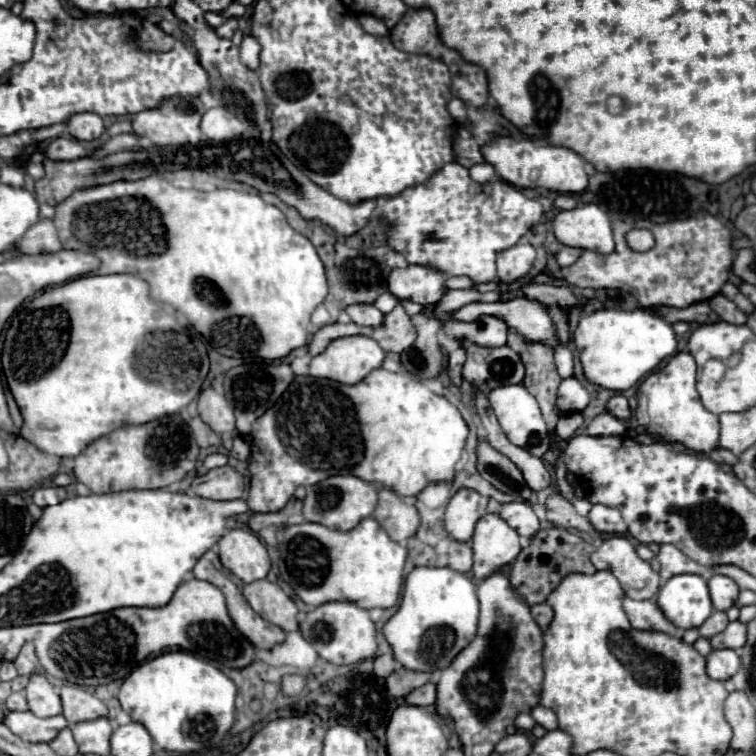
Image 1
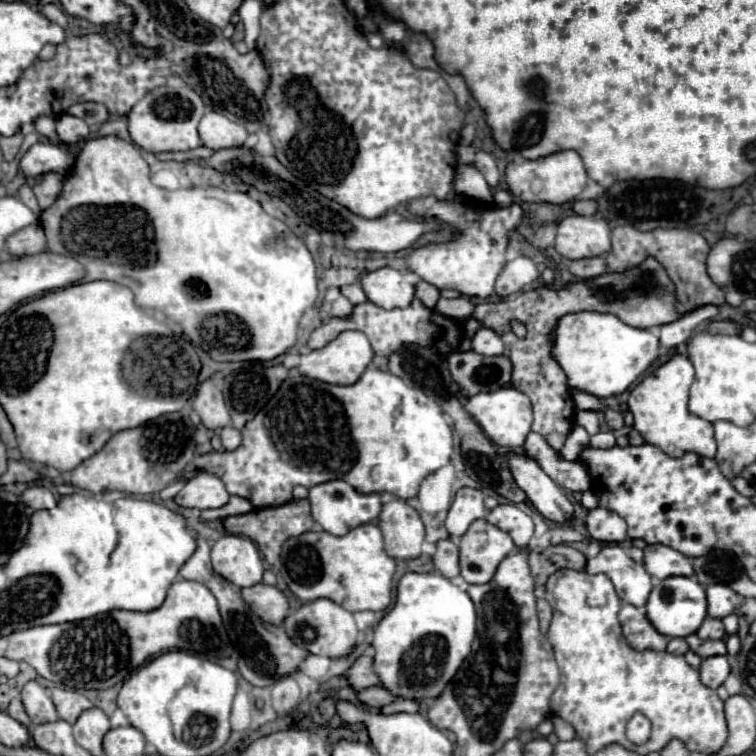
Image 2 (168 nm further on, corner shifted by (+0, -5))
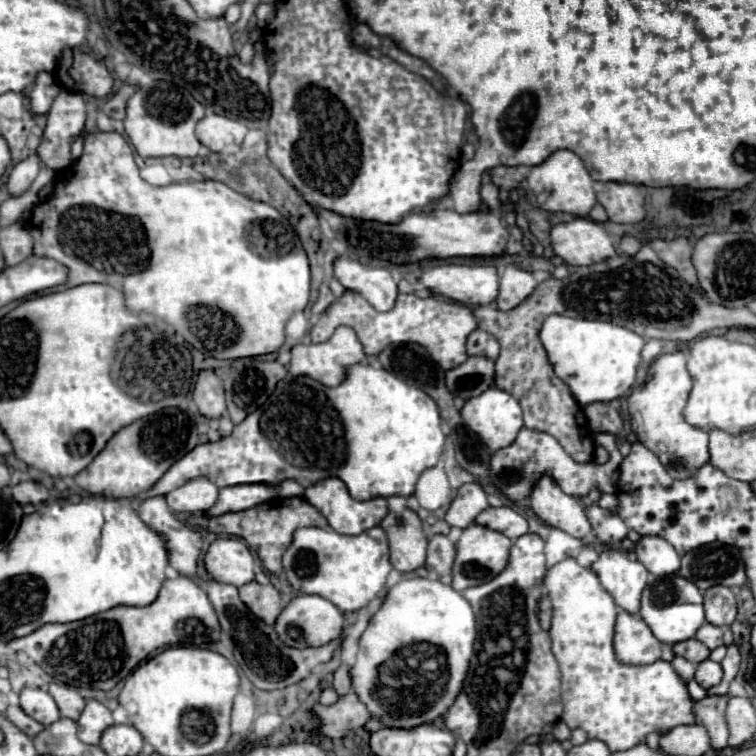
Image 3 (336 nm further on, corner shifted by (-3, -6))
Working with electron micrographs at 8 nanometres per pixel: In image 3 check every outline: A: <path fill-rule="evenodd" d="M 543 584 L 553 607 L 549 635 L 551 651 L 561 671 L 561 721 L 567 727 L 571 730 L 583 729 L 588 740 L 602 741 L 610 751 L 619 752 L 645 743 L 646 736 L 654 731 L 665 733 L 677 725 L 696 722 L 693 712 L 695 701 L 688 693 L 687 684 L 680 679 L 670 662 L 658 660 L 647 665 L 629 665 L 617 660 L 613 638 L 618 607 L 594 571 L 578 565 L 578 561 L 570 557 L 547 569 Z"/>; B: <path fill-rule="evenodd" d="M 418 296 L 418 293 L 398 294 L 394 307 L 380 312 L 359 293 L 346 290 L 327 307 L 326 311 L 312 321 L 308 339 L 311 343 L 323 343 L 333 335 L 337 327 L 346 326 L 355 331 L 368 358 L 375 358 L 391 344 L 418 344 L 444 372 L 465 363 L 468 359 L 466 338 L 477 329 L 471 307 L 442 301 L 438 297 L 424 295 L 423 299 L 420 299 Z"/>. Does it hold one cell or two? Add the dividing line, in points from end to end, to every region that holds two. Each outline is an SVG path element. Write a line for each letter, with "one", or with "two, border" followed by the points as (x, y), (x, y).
A: one
B: one

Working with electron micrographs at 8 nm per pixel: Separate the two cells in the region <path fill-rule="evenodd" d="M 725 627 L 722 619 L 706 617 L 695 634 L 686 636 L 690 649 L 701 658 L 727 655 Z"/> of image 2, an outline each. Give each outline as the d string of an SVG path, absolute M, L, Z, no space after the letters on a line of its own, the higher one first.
M706 617L696 634L701 640L721 640L726 631L722 619Z
M697 634L686 636L685 640L690 649L701 658L710 656L727 655L727 646L724 639L721 640L701 640Z

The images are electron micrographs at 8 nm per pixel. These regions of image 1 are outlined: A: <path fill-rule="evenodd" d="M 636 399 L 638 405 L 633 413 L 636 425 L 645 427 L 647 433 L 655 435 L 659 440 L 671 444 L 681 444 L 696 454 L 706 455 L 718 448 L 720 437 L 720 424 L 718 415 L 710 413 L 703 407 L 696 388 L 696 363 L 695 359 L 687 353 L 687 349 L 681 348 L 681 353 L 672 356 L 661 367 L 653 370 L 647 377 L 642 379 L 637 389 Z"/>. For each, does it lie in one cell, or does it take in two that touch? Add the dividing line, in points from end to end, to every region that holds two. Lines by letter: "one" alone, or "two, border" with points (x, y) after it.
A: one

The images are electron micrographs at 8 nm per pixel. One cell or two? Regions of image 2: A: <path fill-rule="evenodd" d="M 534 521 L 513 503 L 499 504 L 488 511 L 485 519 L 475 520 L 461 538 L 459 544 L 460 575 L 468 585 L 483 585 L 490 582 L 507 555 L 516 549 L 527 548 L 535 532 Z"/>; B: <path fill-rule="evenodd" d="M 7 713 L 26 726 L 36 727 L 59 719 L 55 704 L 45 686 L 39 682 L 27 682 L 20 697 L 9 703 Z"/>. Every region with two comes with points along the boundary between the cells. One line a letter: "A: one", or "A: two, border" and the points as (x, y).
A: two, border (484, 519), (502, 529), (517, 547)
B: two, border (20, 697), (19, 699), (31, 725)

